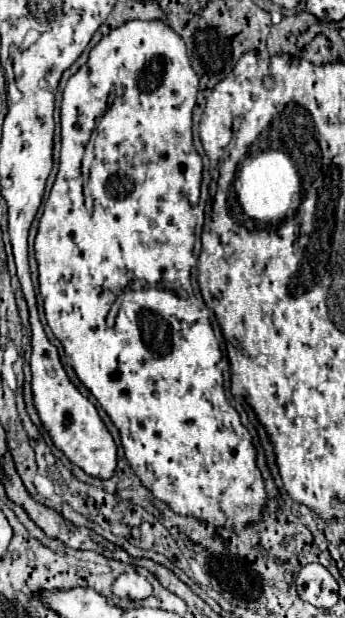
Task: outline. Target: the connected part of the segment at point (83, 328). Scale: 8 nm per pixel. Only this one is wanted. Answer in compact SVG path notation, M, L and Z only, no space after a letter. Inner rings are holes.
M129 20L129 22L113 28L107 36L103 36L99 40L99 44L89 52L89 60L69 78L69 82L63 90L63 100L61 100L61 138L63 140L61 140L59 172L57 172L55 184L51 188L51 194L47 198L43 216L39 220L39 232L35 238L35 258L39 264L39 292L45 302L47 324L53 330L55 338L59 338L59 342L63 344L67 362L73 366L79 380L89 388L89 392L97 398L97 402L103 406L103 410L111 416L113 424L117 426L117 430L121 434L121 444L125 448L125 458L131 464L131 468L137 472L141 482L145 482L145 486L157 498L167 502L171 506L171 510L177 514L195 516L195 518L213 522L217 526L237 528L237 526L245 526L249 522L257 522L261 518L261 508L265 506L267 498L265 498L265 486L261 480L261 472L255 464L255 448L251 444L251 434L247 432L247 428L243 428L237 410L229 404L229 400L225 396L223 372L221 372L221 364L219 364L223 354L221 354L219 342L213 334L210 321L213 312L203 312L197 306L197 299L200 298L200 295L193 293L191 283L192 267L193 264L197 264L193 252L195 232L202 232L204 224L203 217L196 215L199 209L199 186L201 186L203 162L201 162L201 156L197 154L197 150L193 148L192 136L192 115L195 98L197 98L197 84L199 84L199 78L191 68L183 38L161 20ZM111 92L115 92L115 100L111 106L107 106L107 98ZM97 118L101 118L99 120L99 136L95 142L95 162L93 162L91 176L89 176L89 190L91 190L95 206L93 206L93 212L89 214L89 210L83 204L81 158L83 158L85 144L89 142L89 136L97 124ZM169 284L183 288L189 294L189 298L179 300L173 292L169 292L169 288L167 288Z

